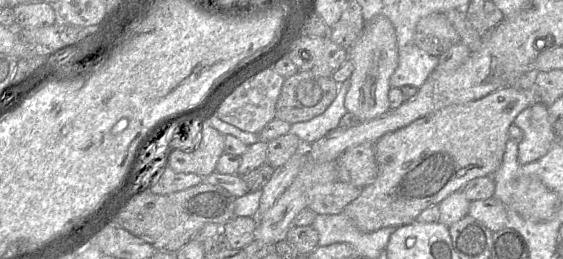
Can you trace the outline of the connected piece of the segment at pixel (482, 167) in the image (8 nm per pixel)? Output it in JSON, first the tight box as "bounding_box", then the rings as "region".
{"bounding_box":[343,84,537,232],"region":[[[536,84],[533,89],[516,89],[510,85],[464,104],[449,105],[409,125],[383,135],[374,144],[377,175],[372,183],[362,188],[356,199],[343,212],[362,232],[374,232],[384,227],[397,228],[416,221],[426,208],[438,205],[448,195],[459,191],[468,181],[492,176],[500,167],[509,139],[509,127],[517,114],[537,102]]]}

